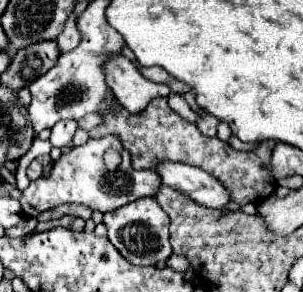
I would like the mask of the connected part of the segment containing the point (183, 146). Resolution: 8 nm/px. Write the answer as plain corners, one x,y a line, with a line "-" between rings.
155,98
139,116
131,116
127,110
119,108
119,112
105,116
105,122
89,132
91,138
101,138
107,134
115,134
123,142
123,148
131,152
135,168
145,170
149,168
149,164
155,164
157,160
173,160
197,166
207,174
211,174
213,178
217,178
229,190
231,200
237,204
247,204
247,202
257,204
275,190
275,182
271,180
271,170
269,170
271,150
275,142
263,140
251,152
235,152
227,142
221,142
217,136
209,138
201,134
195,124
183,120
177,112
169,108
167,98

